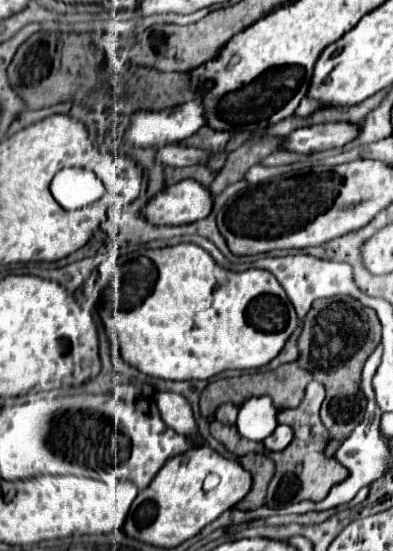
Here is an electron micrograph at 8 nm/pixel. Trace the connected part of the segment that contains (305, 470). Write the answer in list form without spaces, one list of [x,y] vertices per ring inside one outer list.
[[[309,383],[303,403],[295,409],[283,409],[277,415],[279,423],[287,423],[293,429],[293,441],[289,443],[289,447],[283,449],[283,455],[277,453],[277,459],[273,459],[277,469],[275,469],[275,475],[273,475],[273,479],[269,483],[269,491],[267,491],[267,505],[273,509],[277,509],[281,505],[303,501],[303,499],[321,501],[321,499],[325,499],[325,495],[331,491],[333,485],[337,485],[349,477],[349,471],[345,467],[341,467],[341,463],[337,463],[337,459],[325,455],[325,447],[329,443],[329,431],[325,431],[325,425],[319,419],[319,407],[321,407],[323,399],[325,399],[323,385]]]

